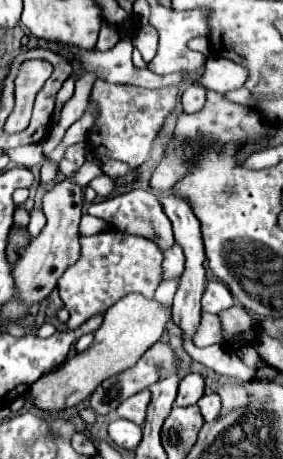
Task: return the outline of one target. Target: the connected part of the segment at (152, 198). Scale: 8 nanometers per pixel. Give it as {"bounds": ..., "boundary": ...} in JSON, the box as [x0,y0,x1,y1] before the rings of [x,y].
{"bounds":[89,189,175,251],"boundary":[[[133,189],[127,193],[121,193],[117,197],[109,197],[105,201],[99,203],[91,203],[89,205],[89,213],[93,217],[105,219],[107,223],[111,223],[115,229],[119,231],[127,231],[129,235],[141,235],[145,239],[151,239],[161,251],[167,251],[175,239],[173,239],[173,231],[171,231],[171,221],[165,215],[159,199],[155,193],[145,191],[145,189]]]}

